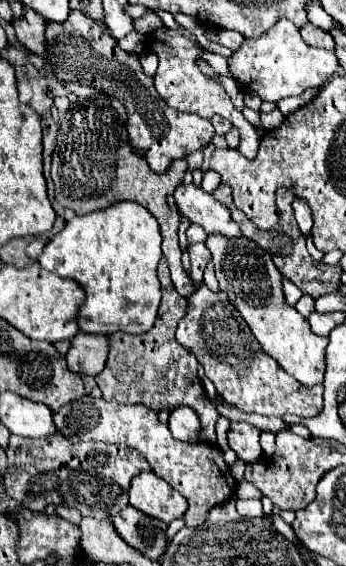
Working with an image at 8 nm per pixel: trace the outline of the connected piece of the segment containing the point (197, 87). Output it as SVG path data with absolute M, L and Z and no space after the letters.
M162 27L154 33L148 35L146 39L146 45L158 55L160 59L160 65L158 65L158 71L154 75L154 83L156 83L156 91L160 93L160 97L168 103L168 107L172 109L178 109L182 113L196 113L204 119L210 119L212 115L222 115L226 117L228 121L232 121L232 125L240 131L240 145L238 145L238 151L248 157L248 159L254 159L256 157L256 151L258 151L258 145L260 145L260 137L256 133L256 129L244 119L244 115L232 105L230 97L226 95L226 91L212 79L206 79L198 67L194 65L194 61L198 59L198 47L188 41L186 37L178 35L176 31L172 29L166 29L164 27L164 33L162 33Z

